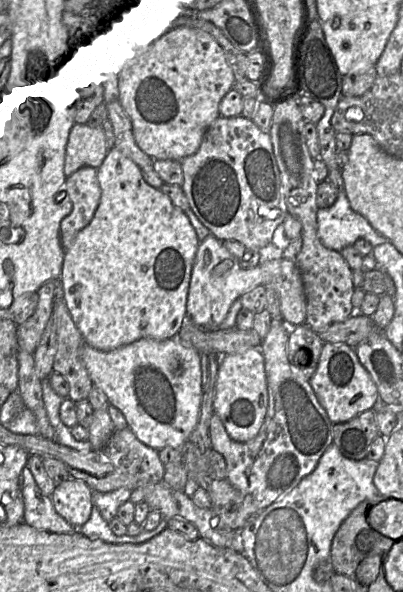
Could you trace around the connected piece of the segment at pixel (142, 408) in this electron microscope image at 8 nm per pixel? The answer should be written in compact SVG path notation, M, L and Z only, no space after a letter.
M142 338L108 352L84 344L82 359L93 385L101 389L108 402L122 412L128 427L139 441L157 451L172 447L181 450L184 455L185 444L198 423L201 409L203 390L200 352L185 346L178 338Z

